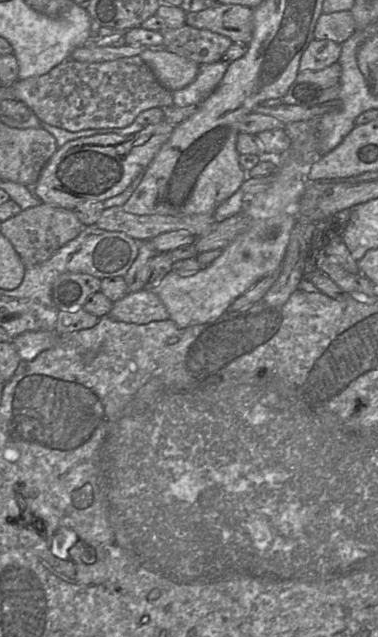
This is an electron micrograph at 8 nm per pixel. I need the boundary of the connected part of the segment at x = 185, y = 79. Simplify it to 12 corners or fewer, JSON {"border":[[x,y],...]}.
{"border":[[166,50],[139,57],[169,91],[194,81],[199,64]]}

